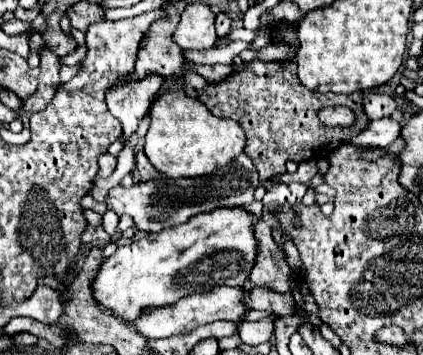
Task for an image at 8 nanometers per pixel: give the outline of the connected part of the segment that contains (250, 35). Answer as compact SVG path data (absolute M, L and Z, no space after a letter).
M232 31L228 37L220 39L218 45L224 45L228 41L234 41L234 39L242 39L242 41L254 41L256 39L256 31Z

